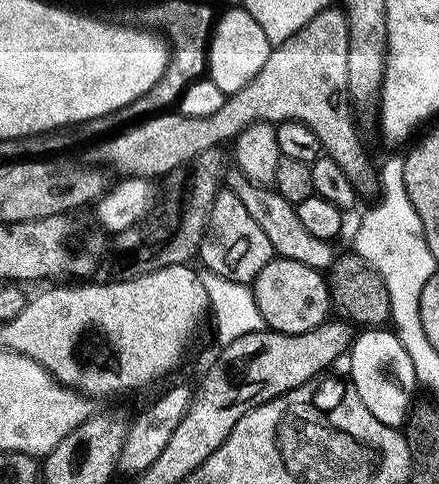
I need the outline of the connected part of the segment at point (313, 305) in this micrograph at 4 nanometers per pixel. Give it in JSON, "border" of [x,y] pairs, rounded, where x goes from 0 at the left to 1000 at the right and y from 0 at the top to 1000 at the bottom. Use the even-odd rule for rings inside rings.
{"border":[[[624,531],[572,585],[572,597],[606,676],[624,690],[690,694],[752,663],[759,612],[743,568],[718,554],[699,554],[699,545]]]}

